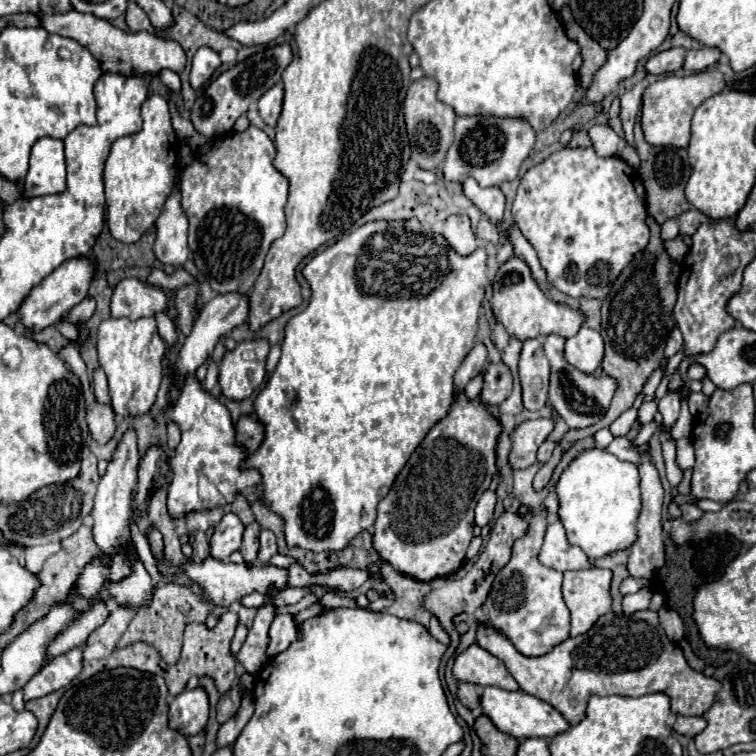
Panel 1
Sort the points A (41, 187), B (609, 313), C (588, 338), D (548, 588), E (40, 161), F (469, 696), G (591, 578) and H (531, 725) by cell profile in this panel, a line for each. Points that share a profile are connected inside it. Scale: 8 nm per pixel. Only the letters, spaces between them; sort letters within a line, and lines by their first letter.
A E
B
C
D
F
G
H

